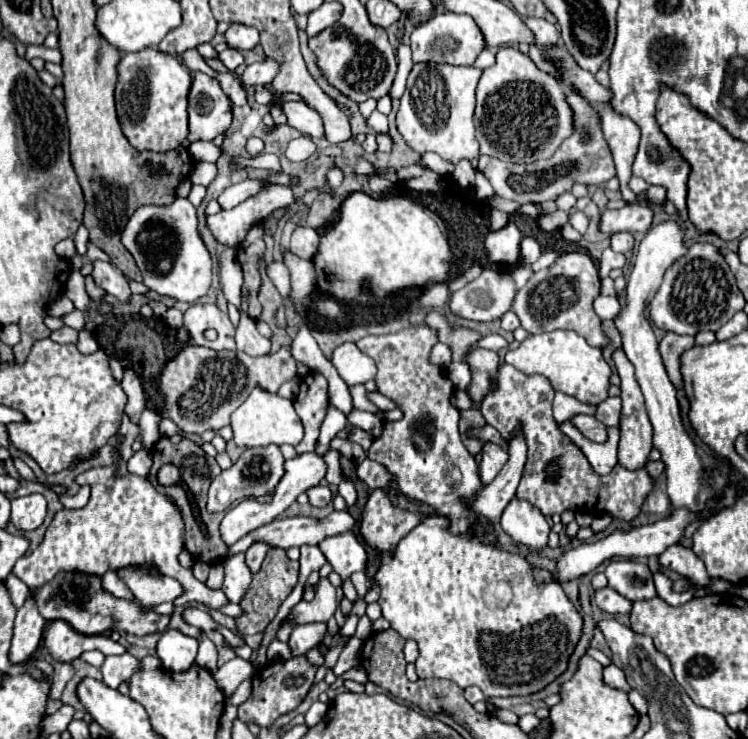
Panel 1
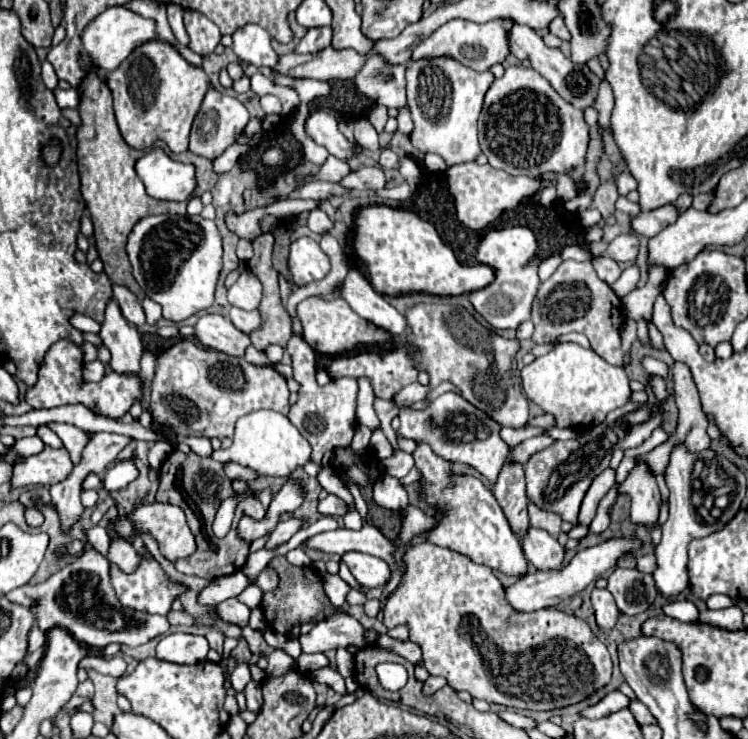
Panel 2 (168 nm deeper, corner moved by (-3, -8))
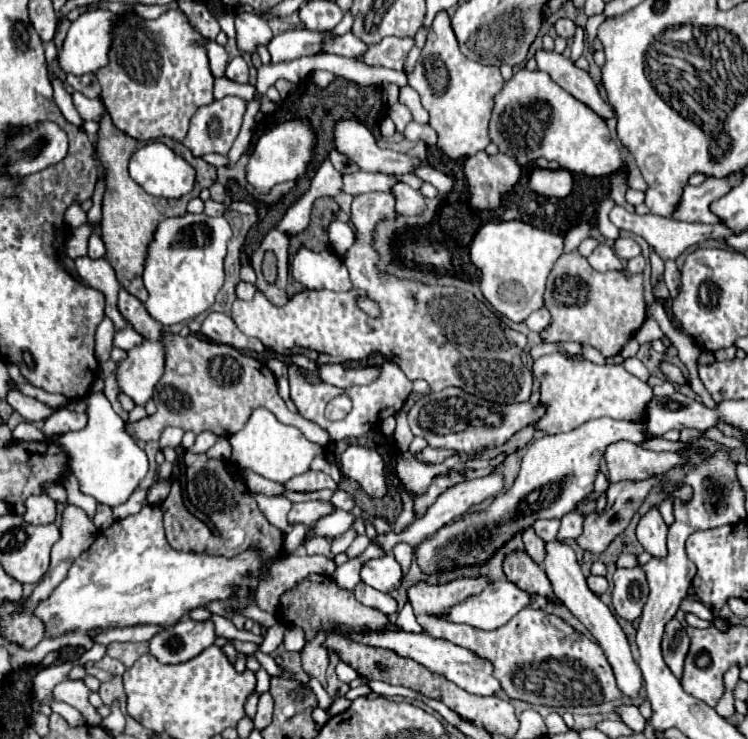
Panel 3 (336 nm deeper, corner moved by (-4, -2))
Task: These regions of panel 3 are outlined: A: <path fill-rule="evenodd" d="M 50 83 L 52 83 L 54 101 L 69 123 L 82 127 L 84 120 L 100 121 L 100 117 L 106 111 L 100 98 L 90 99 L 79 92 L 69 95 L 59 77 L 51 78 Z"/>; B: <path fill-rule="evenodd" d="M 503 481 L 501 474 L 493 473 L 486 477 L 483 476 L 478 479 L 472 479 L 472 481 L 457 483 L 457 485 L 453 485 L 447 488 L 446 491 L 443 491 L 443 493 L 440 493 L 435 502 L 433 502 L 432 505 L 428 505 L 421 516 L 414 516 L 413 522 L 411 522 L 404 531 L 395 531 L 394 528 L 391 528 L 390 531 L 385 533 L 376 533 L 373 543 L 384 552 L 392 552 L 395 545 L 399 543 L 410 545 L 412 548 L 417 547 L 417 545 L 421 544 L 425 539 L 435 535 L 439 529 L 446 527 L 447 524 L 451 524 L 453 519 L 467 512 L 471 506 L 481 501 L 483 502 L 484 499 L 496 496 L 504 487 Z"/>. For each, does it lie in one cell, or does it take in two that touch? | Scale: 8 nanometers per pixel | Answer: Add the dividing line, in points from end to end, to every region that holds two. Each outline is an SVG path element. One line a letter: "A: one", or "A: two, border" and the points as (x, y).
A: two, border (72, 95), (72, 105), (84, 119)
B: one

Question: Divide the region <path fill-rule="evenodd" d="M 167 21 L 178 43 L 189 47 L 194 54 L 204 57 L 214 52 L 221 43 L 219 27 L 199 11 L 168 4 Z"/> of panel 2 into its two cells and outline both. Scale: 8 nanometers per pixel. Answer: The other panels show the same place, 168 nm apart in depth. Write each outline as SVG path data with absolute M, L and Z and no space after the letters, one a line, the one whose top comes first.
M176 4L167 5L167 21L174 33L174 38L183 45L183 47L189 47L189 36L185 28L185 22L183 20L184 14L183 7Z
M184 10L183 20L189 36L189 48L194 54L206 56L221 43L219 27L199 11Z

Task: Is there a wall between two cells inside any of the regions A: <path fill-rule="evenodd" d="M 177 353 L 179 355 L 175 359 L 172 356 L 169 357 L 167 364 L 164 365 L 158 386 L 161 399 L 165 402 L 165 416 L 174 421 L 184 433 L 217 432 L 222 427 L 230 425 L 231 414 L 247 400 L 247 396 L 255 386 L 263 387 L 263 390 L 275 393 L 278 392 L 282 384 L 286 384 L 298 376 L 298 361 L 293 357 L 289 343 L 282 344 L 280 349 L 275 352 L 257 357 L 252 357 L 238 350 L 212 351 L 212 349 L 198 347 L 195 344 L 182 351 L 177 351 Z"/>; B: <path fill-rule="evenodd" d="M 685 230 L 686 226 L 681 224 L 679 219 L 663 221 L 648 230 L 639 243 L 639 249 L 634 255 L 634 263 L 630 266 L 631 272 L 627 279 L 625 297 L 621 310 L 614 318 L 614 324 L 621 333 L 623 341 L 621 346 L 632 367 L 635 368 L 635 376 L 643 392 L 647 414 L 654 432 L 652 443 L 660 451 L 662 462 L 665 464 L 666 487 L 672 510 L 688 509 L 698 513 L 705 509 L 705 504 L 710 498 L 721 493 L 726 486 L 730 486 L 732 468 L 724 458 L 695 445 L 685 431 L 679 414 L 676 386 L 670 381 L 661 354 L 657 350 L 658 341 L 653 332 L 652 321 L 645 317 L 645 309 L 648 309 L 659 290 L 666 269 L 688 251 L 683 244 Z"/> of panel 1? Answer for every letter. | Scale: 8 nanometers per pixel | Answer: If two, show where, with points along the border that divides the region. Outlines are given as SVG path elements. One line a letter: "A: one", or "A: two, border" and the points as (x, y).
A: one
B: one

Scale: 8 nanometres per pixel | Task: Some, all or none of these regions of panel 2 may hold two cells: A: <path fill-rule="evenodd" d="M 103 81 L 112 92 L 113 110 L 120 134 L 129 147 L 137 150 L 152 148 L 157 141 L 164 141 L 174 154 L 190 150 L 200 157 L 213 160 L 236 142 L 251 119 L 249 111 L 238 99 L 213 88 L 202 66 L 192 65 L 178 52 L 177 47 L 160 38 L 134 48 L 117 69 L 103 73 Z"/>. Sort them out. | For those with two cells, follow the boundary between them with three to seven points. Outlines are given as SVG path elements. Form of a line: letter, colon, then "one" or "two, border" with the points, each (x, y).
A: two, border (212, 88), (203, 96), (202, 102), (193, 118), (188, 134), (189, 149)

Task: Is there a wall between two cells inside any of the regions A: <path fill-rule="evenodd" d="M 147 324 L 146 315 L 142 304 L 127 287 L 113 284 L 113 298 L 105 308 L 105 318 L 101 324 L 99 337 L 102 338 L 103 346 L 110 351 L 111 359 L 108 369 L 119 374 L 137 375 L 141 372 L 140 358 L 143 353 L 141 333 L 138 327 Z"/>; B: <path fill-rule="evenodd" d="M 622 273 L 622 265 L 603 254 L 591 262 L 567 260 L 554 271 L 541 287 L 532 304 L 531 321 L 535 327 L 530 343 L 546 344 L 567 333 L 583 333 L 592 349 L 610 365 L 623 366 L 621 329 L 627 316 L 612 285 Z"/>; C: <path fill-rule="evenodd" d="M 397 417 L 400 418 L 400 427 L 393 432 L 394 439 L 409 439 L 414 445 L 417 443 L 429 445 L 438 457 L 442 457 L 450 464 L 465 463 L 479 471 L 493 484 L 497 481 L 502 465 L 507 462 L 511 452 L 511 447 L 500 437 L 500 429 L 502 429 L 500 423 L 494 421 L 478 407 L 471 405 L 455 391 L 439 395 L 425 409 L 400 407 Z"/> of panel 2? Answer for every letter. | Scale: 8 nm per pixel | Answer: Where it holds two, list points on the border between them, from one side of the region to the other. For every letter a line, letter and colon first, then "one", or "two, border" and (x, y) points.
A: two, border (113, 297), (123, 317), (136, 328)
B: two, border (591, 261), (597, 276), (611, 286)
C: one

